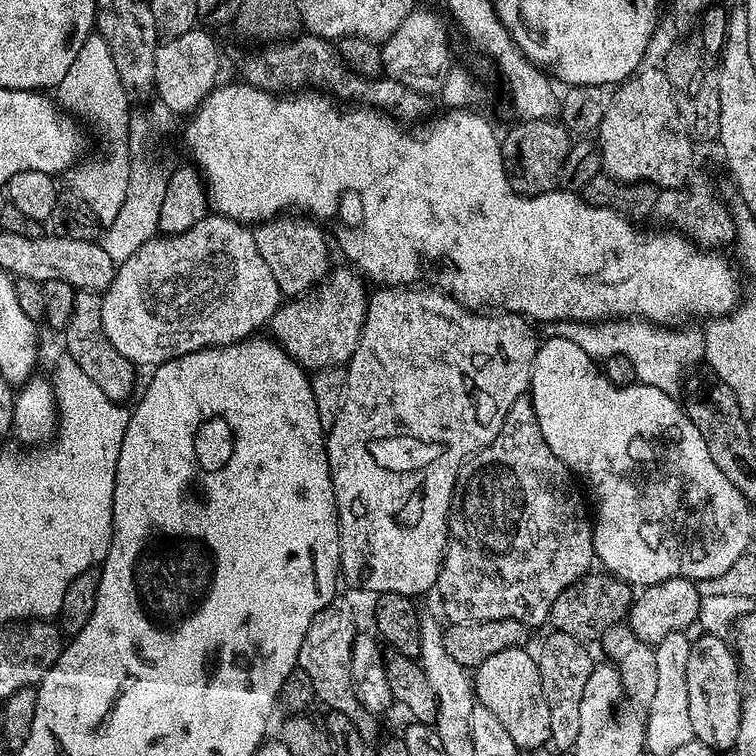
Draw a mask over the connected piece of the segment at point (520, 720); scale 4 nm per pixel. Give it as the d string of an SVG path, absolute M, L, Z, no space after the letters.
M527 647L501 650L474 670L476 703L486 706L486 710L501 720L520 750L544 748L550 741L550 710L546 706L546 694L542 694L540 665L537 657L528 651Z

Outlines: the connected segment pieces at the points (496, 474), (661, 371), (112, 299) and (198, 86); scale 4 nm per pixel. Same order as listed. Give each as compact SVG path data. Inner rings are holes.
M531 395L520 396L518 402L510 406L510 414L506 414L502 422L502 430L498 430L494 442L490 442L478 452L473 452L464 461L464 465L460 467L460 473L456 476L456 485L452 491L452 508L448 511L448 547L444 553L444 565L440 568L440 576L435 586L435 591L440 592L440 604L448 615L446 618L448 624L472 624L476 620L501 620L502 618L514 618L529 626L549 623L548 615L554 606L554 598L558 598L558 594L562 594L562 590L566 590L574 582L589 575L593 567L591 564L594 564L590 512L589 509L588 512L584 509L584 500L580 497L579 490L572 485L572 480L574 481L573 473L569 472L567 466L552 453L550 446L546 446L542 438L542 430L538 430ZM516 569L520 572L524 571L525 576L535 580L536 584L520 584L520 574Z
M618 318L613 322L597 322L594 324L579 324L576 320L559 320L547 325L548 336L557 336L570 342L574 346L582 346L586 354L603 362L611 356L630 358L630 366L634 366L637 381L649 384L658 390L669 394L681 391L689 371L688 364L692 364L702 356L702 336L697 332L676 332L675 327L649 324L639 318Z
M208 214L184 233L161 235L159 238L153 238L150 242L138 246L138 250L134 250L134 254L130 254L130 258L126 258L126 262L118 265L116 277L112 279L108 288L103 289L100 298L102 302L100 325L105 338L108 339L108 344L119 356L126 358L134 366L141 366L140 364L155 366L165 364L167 360L173 360L182 354L190 354L203 348L223 348L225 344L237 344L238 341L247 340L253 334L259 333L260 327L263 324L265 327L271 321L273 314L280 308L282 293L278 282L274 282L274 274L270 274L270 266L266 266L262 254L258 254L258 246L254 242L252 234L253 229L241 221L231 220L229 216Z
M197 26L186 34L169 36L156 45L154 58L154 92L159 103L177 114L191 114L217 87L220 76L220 48L211 31Z

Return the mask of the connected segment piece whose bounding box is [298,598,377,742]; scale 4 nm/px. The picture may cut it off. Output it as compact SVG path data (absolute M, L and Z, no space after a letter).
M343 598L332 600L316 615L314 622L310 622L310 630L306 630L306 638L302 638L298 667L310 674L317 701L321 705L329 704L329 709L345 712L356 723L364 740L370 742L376 734L377 719L367 709L360 707L356 689L352 687L352 669L345 666L352 659L352 647L357 635L356 616L352 613L351 606Z

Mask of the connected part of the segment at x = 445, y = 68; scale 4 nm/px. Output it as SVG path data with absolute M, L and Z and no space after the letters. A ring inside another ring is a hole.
M413 10L406 18L406 22L402 22L402 26L398 26L398 30L394 30L394 34L390 34L390 38L383 41L380 53L384 63L383 75L389 80L396 80L401 89L421 94L433 94L432 92L436 91L439 93L447 85L448 73L454 68L452 48L448 45L448 28L432 12Z

